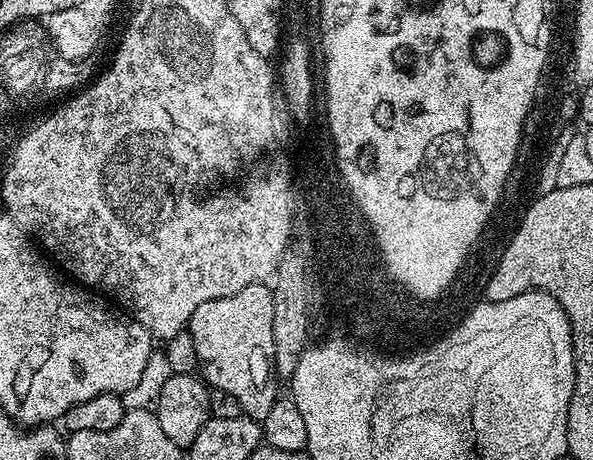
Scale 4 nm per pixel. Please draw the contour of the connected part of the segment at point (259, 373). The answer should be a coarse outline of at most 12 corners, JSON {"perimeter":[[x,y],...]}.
{"perimeter":[[273,289],[191,314],[199,375],[264,422],[279,398]]}

